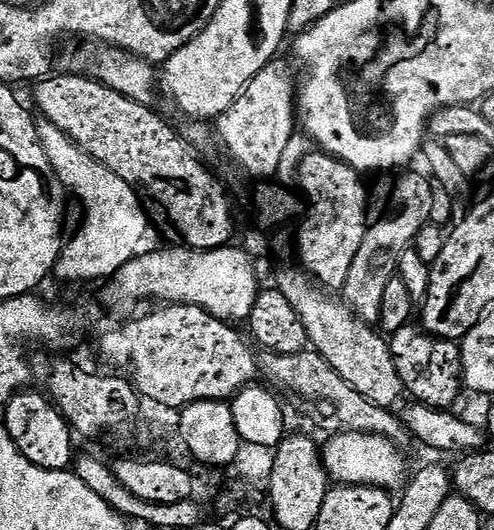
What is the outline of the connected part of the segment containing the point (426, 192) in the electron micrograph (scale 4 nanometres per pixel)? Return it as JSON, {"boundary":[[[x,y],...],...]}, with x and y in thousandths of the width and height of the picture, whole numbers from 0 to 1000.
{"boundary":[[[814,325],[806,338],[798,343],[798,353],[789,358],[789,375],[781,381],[781,398],[773,404],[773,413],[767,415],[765,421],[751,425],[747,432],[743,432],[741,443],[737,445],[737,460],[729,460],[729,475],[721,475],[721,491],[713,491],[713,506],[704,513],[704,528],[694,536],[688,555],[690,560],[696,564],[702,577],[709,579],[709,587],[731,604],[731,608],[745,608],[751,611],[763,609],[773,596],[773,575],[777,574],[777,551],[785,545],[785,528],[794,528],[806,517],[806,492],[812,487],[812,479],[820,475],[820,472],[828,470],[834,464],[834,458],[846,447],[846,440],[852,438],[864,421],[879,411],[879,362],[883,364],[881,353],[874,349],[872,338],[862,336],[854,328],[822,328],[830,325]]]}

